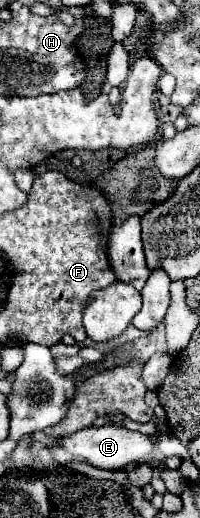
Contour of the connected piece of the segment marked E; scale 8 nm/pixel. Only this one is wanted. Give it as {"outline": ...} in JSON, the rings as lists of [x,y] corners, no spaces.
{"outline":[[[102,425],[102,427],[86,427],[82,431],[76,431],[74,435],[62,437],[60,443],[62,443],[60,447],[52,447],[54,459],[58,463],[84,461],[98,469],[118,471],[118,469],[124,469],[128,463],[146,459],[146,455],[150,455],[158,447],[158,435],[144,435],[144,433],[128,431],[116,425]]]}

